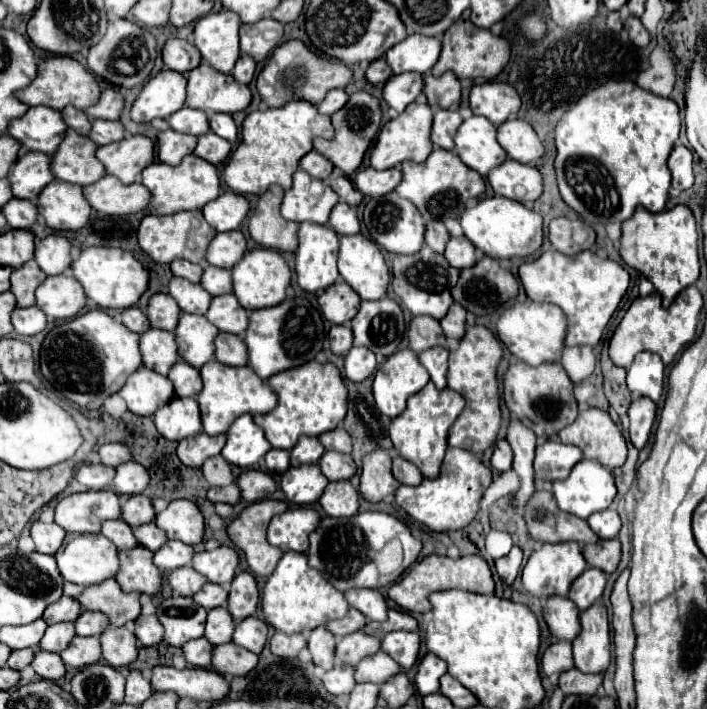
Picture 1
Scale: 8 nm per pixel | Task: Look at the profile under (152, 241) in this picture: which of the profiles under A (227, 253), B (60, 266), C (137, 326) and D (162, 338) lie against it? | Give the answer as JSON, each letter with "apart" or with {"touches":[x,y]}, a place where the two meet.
{"A":{"touches":[207,247]},"B":"apart","C":"apart","D":"apart"}

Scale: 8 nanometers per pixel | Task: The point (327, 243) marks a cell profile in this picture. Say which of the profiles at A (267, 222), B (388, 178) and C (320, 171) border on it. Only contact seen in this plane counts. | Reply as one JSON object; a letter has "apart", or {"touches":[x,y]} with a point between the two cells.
{"A":{"touches":[297,237]},"B":"apart","C":"apart"}

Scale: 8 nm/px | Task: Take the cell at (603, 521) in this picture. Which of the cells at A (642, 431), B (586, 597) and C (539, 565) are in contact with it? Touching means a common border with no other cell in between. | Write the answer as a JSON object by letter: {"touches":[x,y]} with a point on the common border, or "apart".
{"A":"apart","B":"apart","C":"apart"}

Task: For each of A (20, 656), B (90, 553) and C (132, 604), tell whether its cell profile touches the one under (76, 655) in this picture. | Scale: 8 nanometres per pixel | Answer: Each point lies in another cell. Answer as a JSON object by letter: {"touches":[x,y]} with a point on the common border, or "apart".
{"A":"apart","B":"apart","C":"apart"}

